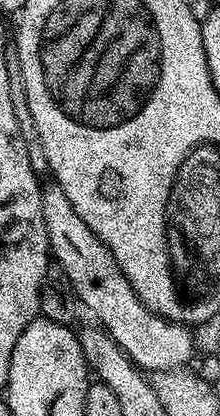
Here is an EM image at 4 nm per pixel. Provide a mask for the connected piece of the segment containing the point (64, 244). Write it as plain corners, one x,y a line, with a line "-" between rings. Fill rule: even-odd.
54,181
42,188
41,213
45,217
45,231
51,246
54,262
65,269
65,277
73,281
73,289
77,289
77,297
84,308
95,314
94,322
117,341
117,345
136,367
144,372
177,370
186,368
195,351
195,339
191,336
192,328
181,323
170,323
153,313
133,293
133,285
125,277
125,273
117,265
113,253
77,217
77,209
69,205
69,197
65,197
65,189

